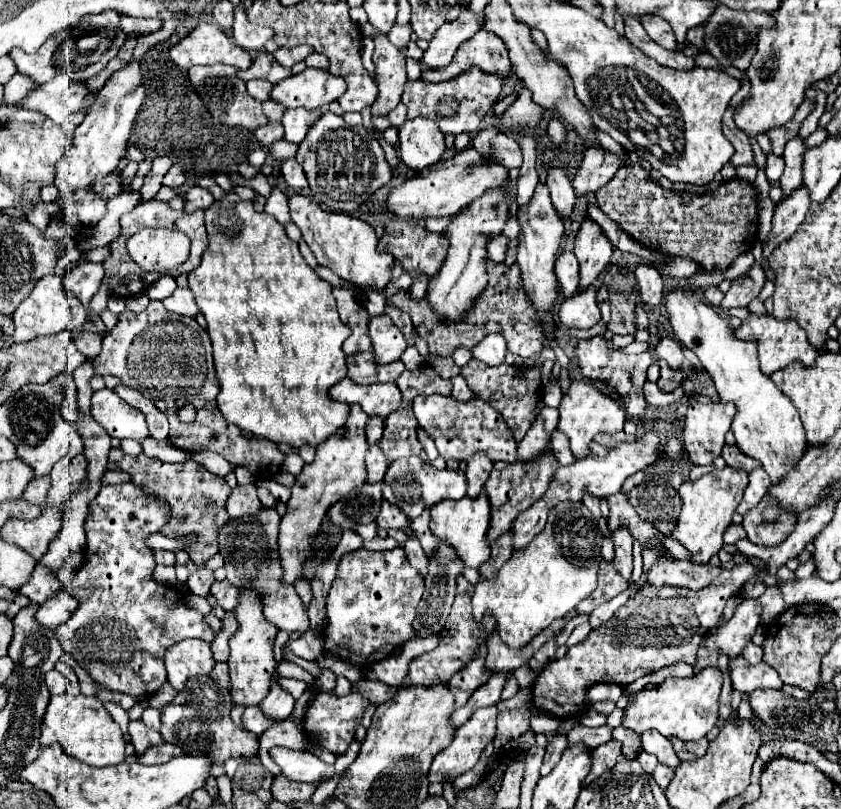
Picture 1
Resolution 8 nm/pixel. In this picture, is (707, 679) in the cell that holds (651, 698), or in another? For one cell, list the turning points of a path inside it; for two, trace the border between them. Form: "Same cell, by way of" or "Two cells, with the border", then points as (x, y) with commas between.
Same cell, by way of (681, 703)

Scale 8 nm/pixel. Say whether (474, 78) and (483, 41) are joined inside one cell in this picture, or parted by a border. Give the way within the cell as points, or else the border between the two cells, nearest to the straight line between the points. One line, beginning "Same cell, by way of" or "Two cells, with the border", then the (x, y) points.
Two cells, with the border (421, 78), (423, 81), (442, 83), (443, 81), (454, 79), (457, 75), (466, 72), (467, 69), (474, 66), (486, 72), (501, 72), (507, 78)

